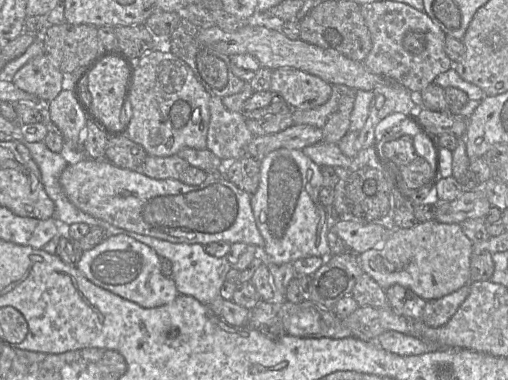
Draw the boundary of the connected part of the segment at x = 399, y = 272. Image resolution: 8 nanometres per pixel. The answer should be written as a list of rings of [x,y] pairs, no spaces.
[[[436,220],[418,222],[411,228],[395,228],[378,247],[358,255],[362,270],[380,287],[399,284],[426,301],[448,295],[470,280],[470,258],[473,242],[458,223]]]

